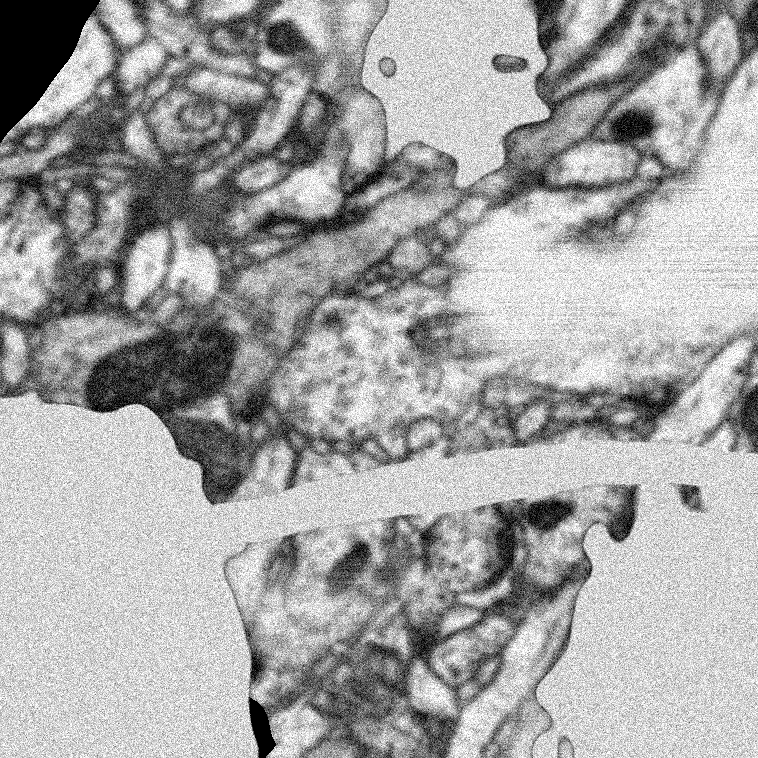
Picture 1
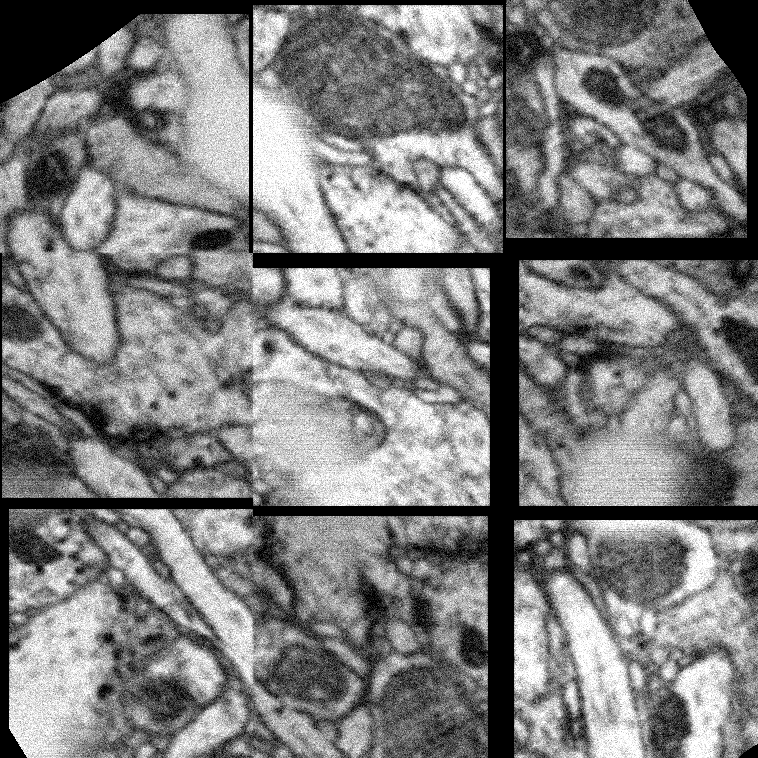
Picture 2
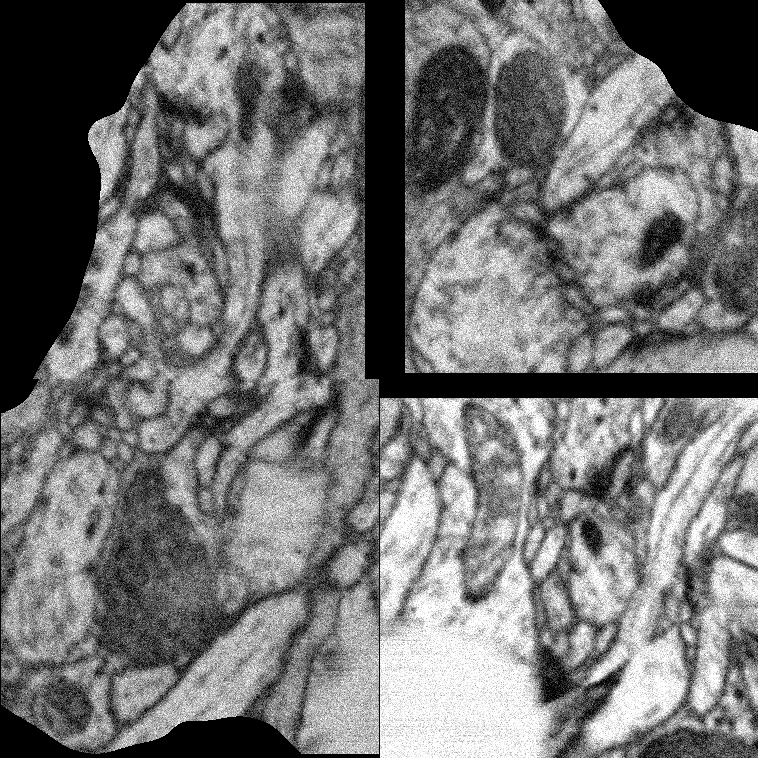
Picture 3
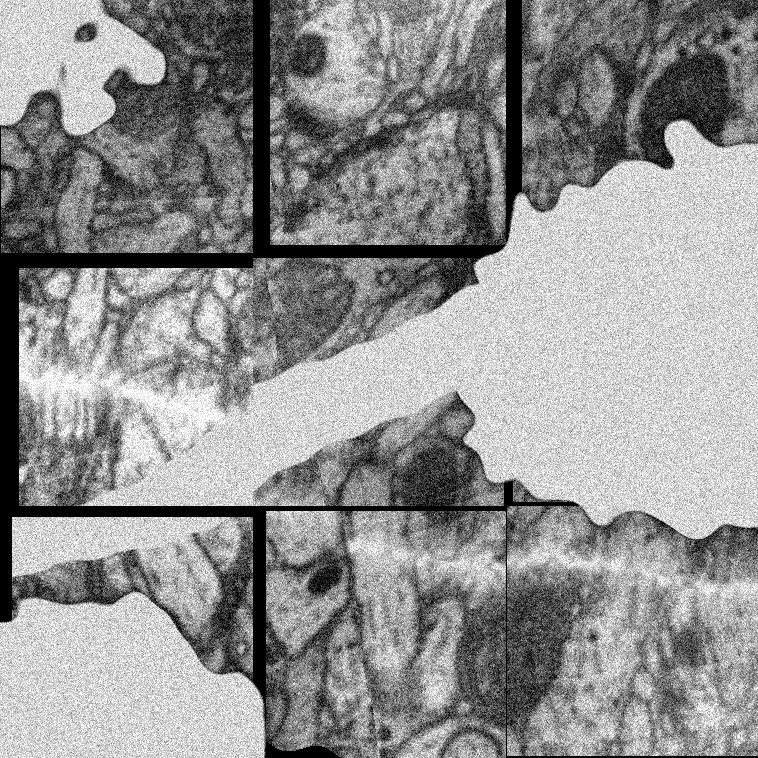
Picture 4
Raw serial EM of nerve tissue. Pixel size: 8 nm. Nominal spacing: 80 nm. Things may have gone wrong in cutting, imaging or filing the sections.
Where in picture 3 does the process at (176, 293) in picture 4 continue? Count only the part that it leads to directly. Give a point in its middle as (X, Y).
(558, 607)

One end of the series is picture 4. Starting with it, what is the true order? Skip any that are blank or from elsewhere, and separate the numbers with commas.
4, 2, 3, 1

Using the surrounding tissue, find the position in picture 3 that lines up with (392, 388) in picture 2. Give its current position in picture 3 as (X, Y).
(435, 436)

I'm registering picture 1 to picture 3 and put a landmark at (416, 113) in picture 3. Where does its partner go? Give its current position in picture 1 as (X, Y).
(140, 349)

